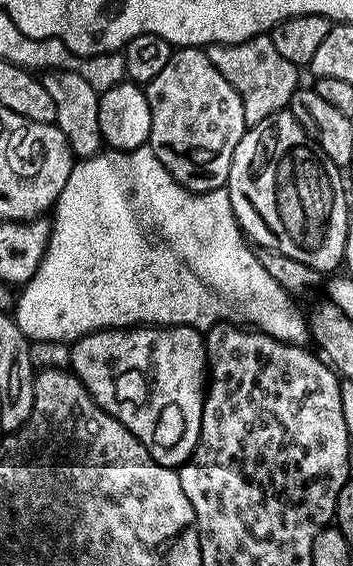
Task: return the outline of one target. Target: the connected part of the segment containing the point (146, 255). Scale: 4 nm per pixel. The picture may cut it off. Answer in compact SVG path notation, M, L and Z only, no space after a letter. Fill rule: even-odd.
M149 146L137 147L131 151L103 149L97 155L78 159L75 162L72 173L68 173L68 181L64 184L64 189L52 208L50 240L44 257L33 278L21 288L21 291L16 299L16 318L20 329L31 341L60 341L73 344L75 339L82 339L94 331L107 329L129 329L139 325L209 329L212 325L223 321L249 325L251 328L264 332L265 335L276 337L281 343L306 345L312 339L307 316L305 314L302 316L301 309L294 304L297 302L284 289L280 289L280 285L276 285L275 279L268 277L264 265L260 265L260 261L255 257L254 247L242 234L234 216L230 194L224 189L201 193L190 191L176 182L172 173L164 169L164 165L160 165L160 157L156 157L156 153L152 153Z

